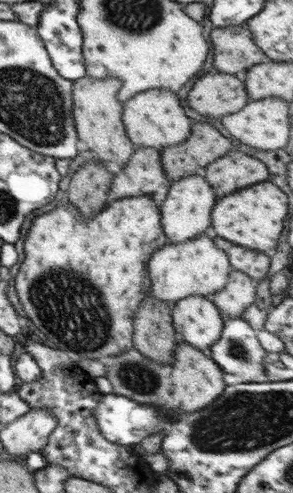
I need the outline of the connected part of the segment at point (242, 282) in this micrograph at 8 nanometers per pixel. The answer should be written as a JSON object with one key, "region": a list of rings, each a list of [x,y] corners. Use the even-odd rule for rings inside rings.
{"region":[[[232,270],[226,288],[211,297],[223,319],[242,319],[255,303],[257,283],[245,272]]]}

